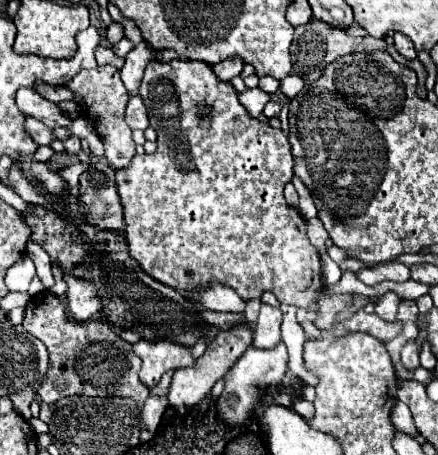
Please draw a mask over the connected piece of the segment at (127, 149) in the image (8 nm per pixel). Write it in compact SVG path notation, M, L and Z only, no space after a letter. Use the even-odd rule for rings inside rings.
M97 66L97 68L85 68L83 72L75 74L67 84L65 84L73 94L75 102L81 108L81 114L93 124L97 136L101 138L105 146L105 158L109 164L119 170L131 164L135 156L135 142L131 138L131 128L125 124L125 106L129 100L129 92L123 86L119 78L119 70L115 66Z

